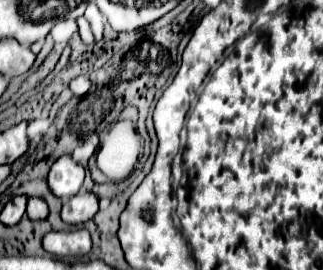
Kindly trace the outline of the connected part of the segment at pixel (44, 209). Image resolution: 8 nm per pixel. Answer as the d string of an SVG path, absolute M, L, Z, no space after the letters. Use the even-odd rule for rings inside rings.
M28 197L28 209L26 215L30 219L44 219L44 215L48 215L48 205L42 197Z

